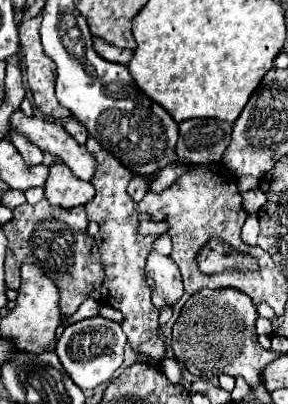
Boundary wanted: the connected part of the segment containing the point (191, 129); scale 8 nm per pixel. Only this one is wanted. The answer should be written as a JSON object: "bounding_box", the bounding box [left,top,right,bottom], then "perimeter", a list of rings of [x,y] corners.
{"bounding_box":[177,118,231,164],"perimeter":[[[215,118],[183,120],[179,124],[177,158],[181,164],[219,162],[231,140],[231,124]]]}

